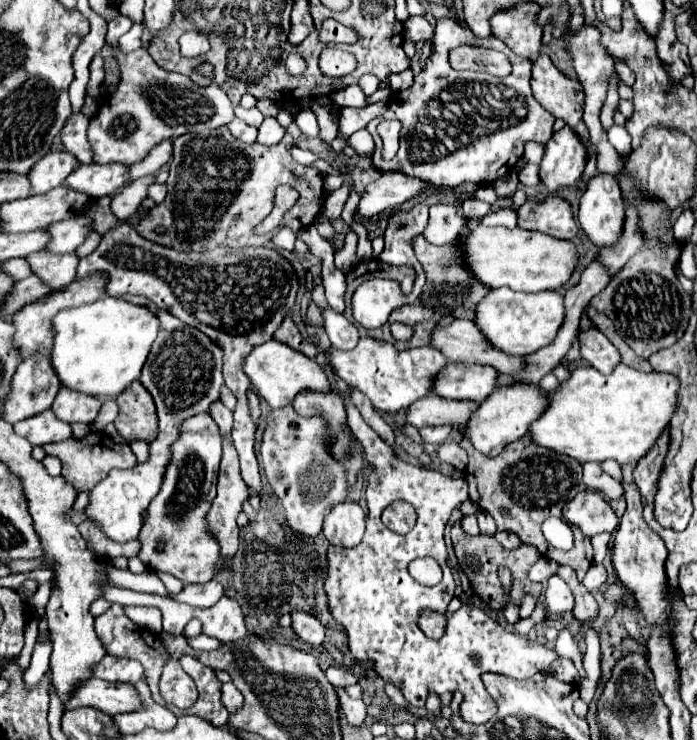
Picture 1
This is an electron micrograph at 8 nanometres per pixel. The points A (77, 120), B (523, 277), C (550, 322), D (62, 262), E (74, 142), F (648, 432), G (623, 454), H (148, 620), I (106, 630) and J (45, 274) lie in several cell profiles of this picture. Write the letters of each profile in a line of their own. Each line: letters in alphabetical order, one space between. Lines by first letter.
A E
B
C
D J
F G
H
I

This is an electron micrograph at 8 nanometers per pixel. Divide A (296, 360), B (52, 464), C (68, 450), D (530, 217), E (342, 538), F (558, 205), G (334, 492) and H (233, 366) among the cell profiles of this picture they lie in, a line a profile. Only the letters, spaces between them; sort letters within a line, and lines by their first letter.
A
B
C
D F
E
G
H

